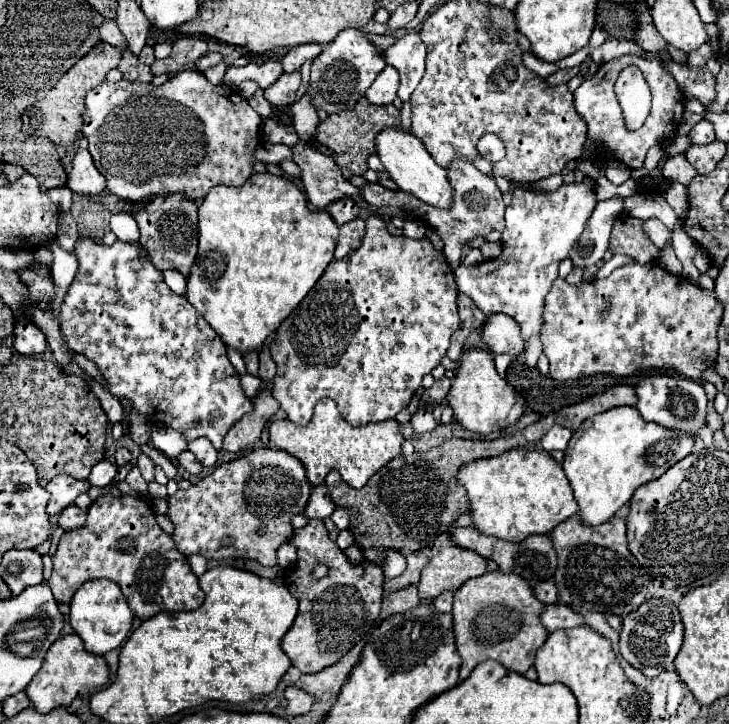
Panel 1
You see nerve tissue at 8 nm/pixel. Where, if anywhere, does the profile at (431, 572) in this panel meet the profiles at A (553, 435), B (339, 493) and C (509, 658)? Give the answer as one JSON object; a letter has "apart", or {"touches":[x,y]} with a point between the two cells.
{"A":"apart","B":{"touches":[438,537]},"C":{"touches":[470,578]}}

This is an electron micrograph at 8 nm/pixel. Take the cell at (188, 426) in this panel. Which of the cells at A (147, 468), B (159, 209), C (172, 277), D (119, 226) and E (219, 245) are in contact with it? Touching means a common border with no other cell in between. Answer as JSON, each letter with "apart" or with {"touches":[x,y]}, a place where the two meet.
{"A":"apart","B":{"touches":[153,264]},"C":{"touches":[170,287]},"D":{"touches":[128,242]},"E":{"touches":[206,320]}}

